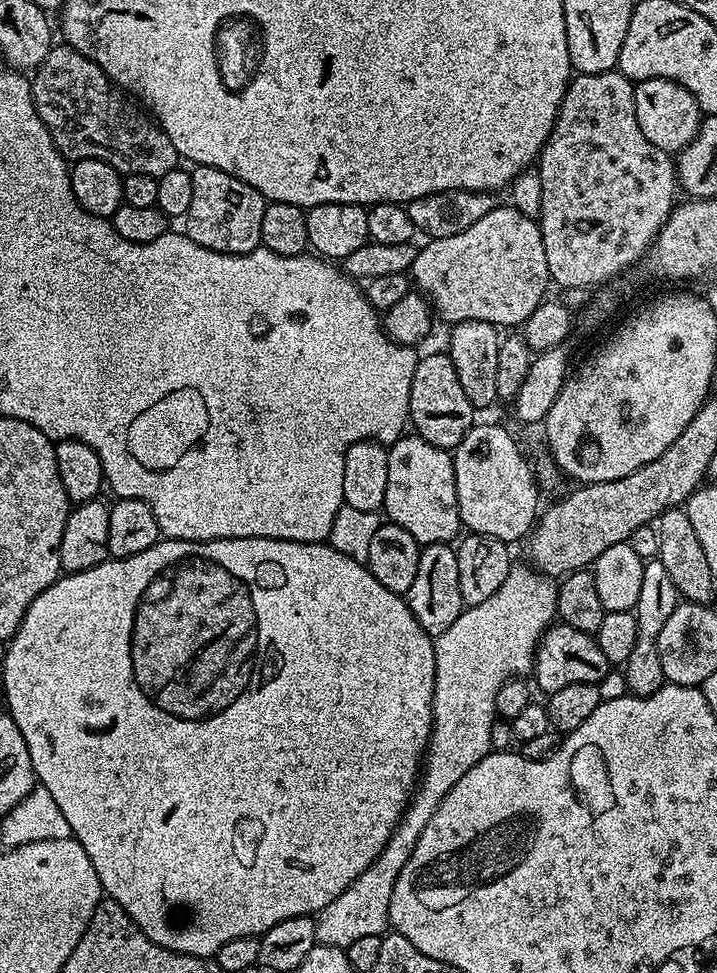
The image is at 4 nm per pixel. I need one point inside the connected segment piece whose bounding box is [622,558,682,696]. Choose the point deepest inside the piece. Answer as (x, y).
(658, 598)

